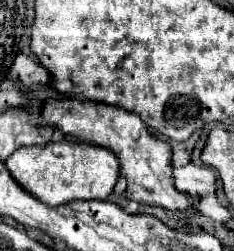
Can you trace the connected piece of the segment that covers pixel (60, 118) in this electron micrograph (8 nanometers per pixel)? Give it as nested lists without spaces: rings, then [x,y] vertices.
[[[57,98],[57,100],[47,100],[47,106],[43,108],[37,124],[55,126],[65,134],[79,138],[81,142],[111,148],[121,162],[121,172],[127,176],[125,194],[129,200],[135,200],[139,204],[149,204],[149,206],[161,206],[177,212],[185,212],[195,206],[197,202],[195,198],[181,194],[173,186],[171,146],[163,140],[153,138],[149,128],[141,122],[139,116],[103,102],[91,102],[91,100],[79,100],[79,98]]]

